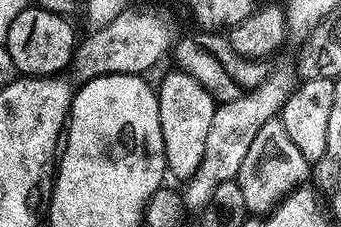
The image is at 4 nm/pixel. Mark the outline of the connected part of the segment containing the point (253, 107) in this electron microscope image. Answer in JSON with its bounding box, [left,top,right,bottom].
[184,83,287,211]

